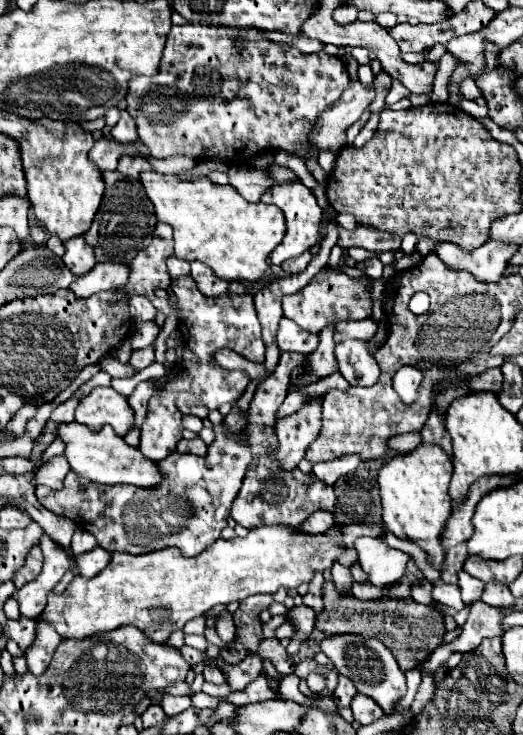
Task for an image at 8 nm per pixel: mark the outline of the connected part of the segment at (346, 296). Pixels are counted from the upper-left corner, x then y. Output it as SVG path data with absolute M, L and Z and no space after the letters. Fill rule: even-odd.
M330 266L322 268L300 292L282 298L284 316L302 326L308 332L320 332L322 326L340 320L364 320L372 314L372 300L368 296L368 284L364 278L352 280L344 272Z

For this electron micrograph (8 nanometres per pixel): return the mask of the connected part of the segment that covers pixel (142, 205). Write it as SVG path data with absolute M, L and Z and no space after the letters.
M118 170L102 172L104 176L104 198L100 210L96 212L90 230L86 232L84 240L94 248L98 262L124 262L128 264L148 242L152 240L152 230L156 228L156 214L154 206L148 200L144 186L138 180L132 180Z

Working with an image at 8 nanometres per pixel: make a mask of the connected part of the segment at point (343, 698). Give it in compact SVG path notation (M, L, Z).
M338 676L338 686L336 686L336 690L334 690L336 702L346 708L346 706L350 706L350 702L352 702L352 698L354 698L356 694L358 694L358 692L356 692L352 680L350 680L350 678L344 678L344 676Z

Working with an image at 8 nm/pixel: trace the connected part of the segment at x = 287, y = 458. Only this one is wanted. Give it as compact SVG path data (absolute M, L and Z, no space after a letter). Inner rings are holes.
M312 400L298 412L276 420L278 446L268 452L284 472L292 472L304 458L304 450L316 440L320 432L320 400Z

